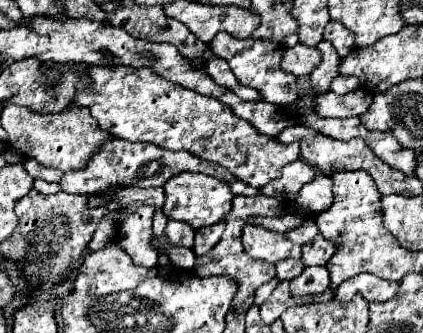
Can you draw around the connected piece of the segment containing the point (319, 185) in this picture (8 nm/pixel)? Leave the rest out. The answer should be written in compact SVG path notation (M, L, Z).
M317 175L311 183L299 191L297 205L303 209L309 209L313 213L323 213L329 205L333 203L333 193L331 193L331 179L325 175Z

